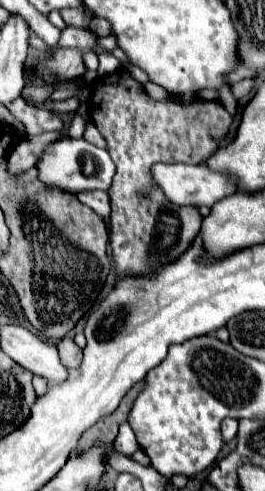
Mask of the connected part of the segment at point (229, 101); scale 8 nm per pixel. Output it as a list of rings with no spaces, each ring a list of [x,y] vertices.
[[[223,87],[219,90],[220,101],[226,110],[234,116],[237,107],[238,107],[238,100],[233,96],[230,90],[227,87]]]

